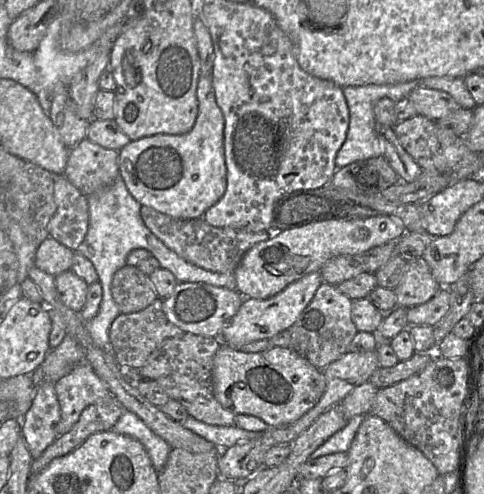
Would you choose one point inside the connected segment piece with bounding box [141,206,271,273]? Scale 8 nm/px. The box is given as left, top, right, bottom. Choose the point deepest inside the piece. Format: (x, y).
(215, 249)

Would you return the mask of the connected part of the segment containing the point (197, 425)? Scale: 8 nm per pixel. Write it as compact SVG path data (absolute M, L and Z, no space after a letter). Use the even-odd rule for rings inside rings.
M189 416L180 425L194 434L215 444L217 448L229 448L238 443L247 442L260 435L261 432L247 431L237 426L213 426Z

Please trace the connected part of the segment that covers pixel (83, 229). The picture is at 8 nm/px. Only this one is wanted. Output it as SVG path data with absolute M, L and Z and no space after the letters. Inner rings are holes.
M58 176L54 185L54 198L57 209L48 223L49 237L75 252L88 231L87 197L65 176Z

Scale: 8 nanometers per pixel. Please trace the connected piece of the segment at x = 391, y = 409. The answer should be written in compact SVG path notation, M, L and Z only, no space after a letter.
M435 356L420 373L392 386L379 388L370 410L370 414L384 420L402 439L420 450L442 476L455 471L457 466L458 418L466 393L466 375L467 366L463 358Z

